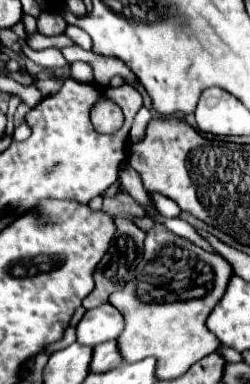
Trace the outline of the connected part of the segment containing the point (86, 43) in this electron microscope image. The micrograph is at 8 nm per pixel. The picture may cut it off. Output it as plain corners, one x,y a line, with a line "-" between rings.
68,25
65,34
71,38
76,45
82,47
84,50
91,50
92,40
81,28
74,25

